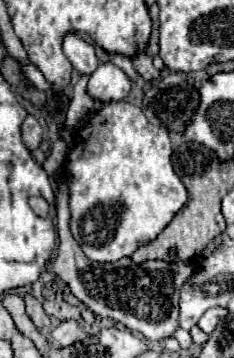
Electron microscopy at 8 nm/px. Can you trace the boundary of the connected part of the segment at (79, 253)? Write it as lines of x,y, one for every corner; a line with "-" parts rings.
58,181
56,193
56,217
58,217
58,235
60,247
58,257
52,261
52,271
68,283
70,291
86,303
96,315
110,317
132,331
142,333
148,341
162,341
172,337
178,329
178,297
180,287
194,273
194,263
166,263
166,261
144,261
136,265
130,257
124,257
114,263
96,263
90,261
78,241
70,233
70,207
68,207
68,183

